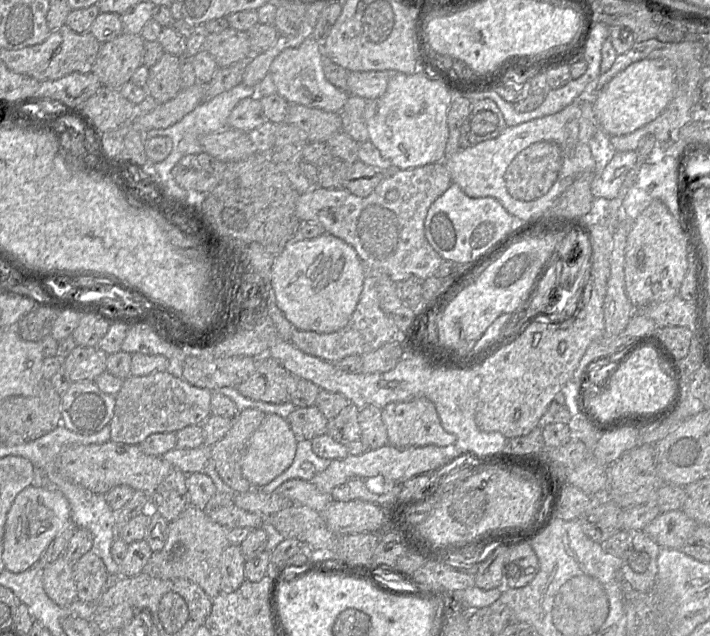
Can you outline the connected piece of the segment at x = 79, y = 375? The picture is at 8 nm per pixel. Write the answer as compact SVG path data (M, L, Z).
M76 346L63 359L63 367L71 382L94 381L106 371L107 357L97 346Z

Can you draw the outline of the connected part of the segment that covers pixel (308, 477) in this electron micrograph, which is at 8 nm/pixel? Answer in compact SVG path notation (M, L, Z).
M298 438L296 454L292 464L270 483L257 489L260 489L263 493L271 494L281 484L290 479L311 481L316 474L324 471L331 461L314 453L311 440Z

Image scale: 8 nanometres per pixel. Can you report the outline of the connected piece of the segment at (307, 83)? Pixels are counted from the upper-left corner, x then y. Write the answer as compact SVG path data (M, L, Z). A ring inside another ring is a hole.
M307 38L298 47L283 50L272 61L268 75L271 75L277 94L289 104L299 104L327 112L339 113L349 97L347 91L333 86L323 71L322 45Z

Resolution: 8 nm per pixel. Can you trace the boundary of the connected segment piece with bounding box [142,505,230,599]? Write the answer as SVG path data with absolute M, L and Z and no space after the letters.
M189 505L176 519L169 523L168 538L163 549L159 552L153 552L142 573L159 579L190 580L198 584L211 599L214 599L222 592L220 560L223 551L230 545L227 533L228 529L212 521L208 512Z

